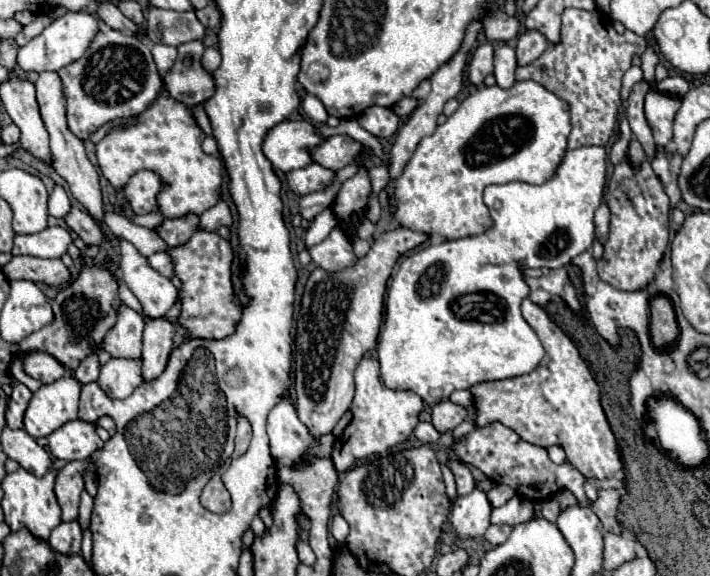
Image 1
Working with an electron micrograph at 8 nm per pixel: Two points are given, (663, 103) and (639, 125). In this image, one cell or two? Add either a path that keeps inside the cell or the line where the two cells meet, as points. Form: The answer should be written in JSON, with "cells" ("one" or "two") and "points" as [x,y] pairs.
{"cells":"two","points":[[653,88],[645,96],[644,113],[657,145]]}

